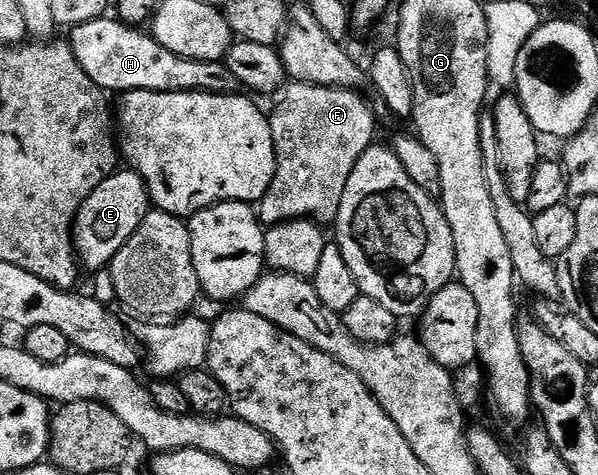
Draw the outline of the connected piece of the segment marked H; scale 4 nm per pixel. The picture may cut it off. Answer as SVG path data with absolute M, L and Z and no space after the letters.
M118 18L81 22L81 26L70 29L69 43L77 62L81 62L81 70L85 70L85 74L89 74L89 78L93 78L93 82L97 82L97 86L108 94L122 94L137 90L235 94L241 88L226 63L210 64L200 60L181 58L165 50L165 46L157 43L146 31L125 24Z

